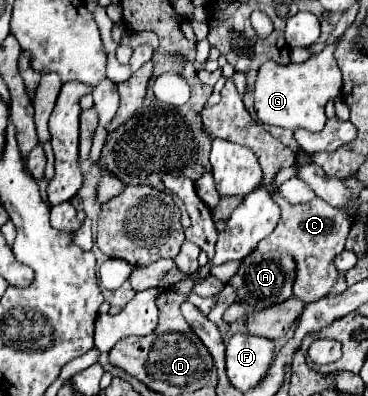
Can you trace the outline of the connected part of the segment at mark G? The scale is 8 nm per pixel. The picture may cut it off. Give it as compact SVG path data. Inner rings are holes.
M336 43L325 46L323 52L315 54L311 60L303 64L287 64L279 66L275 62L265 62L255 80L255 114L261 124L273 124L289 130L305 128L311 132L323 130L327 116L325 104L329 98L337 98L341 94L341 74L335 62Z

